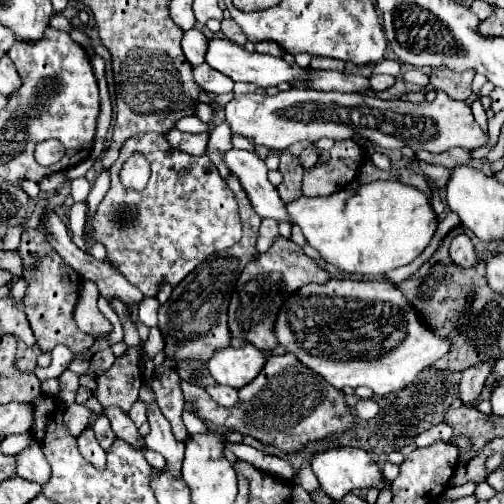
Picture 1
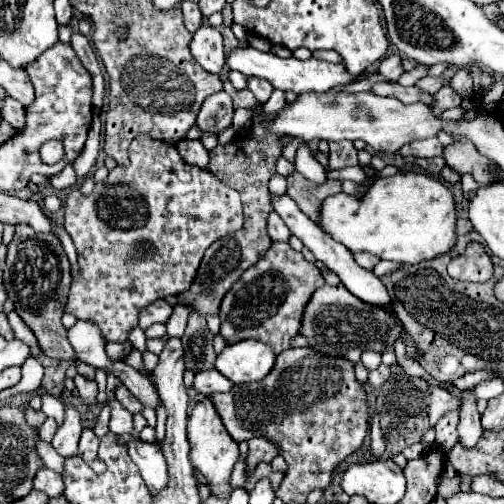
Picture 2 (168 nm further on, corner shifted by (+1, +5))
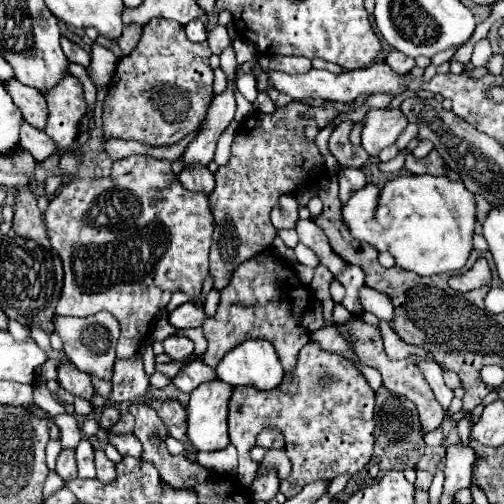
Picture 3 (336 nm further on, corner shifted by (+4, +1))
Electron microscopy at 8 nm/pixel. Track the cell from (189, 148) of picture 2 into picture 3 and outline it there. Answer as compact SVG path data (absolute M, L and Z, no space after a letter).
M194 167L192 171L182 171L180 173L180 183L188 191L198 191L210 195L214 189L214 175L206 167Z

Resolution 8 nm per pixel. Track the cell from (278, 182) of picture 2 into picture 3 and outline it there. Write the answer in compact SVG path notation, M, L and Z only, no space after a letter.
M282 195L278 205L272 209L272 225L276 229L296 229L298 203L290 195Z

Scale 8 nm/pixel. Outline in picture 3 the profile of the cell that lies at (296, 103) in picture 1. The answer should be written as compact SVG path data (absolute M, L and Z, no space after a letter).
M370 109L362 125L362 147L368 155L378 157L384 147L398 139L408 121L400 109Z

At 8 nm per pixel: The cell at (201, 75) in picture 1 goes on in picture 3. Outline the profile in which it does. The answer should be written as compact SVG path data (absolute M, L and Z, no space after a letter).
M240 73L236 85L238 85L238 91L240 91L250 103L256 99L258 89L256 89L256 77L254 77L254 73Z

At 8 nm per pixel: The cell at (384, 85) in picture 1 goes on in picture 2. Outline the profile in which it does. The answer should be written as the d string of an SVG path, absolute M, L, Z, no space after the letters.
M387 55L379 63L377 73L383 75L387 81L397 81L401 77L401 73L403 73L403 69L401 69L401 57L399 55Z

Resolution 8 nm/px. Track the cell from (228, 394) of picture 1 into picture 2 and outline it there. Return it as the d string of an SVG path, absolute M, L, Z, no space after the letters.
M217 369L199 371L195 375L195 389L203 395L211 395L217 391L229 391L231 387L233 387L233 383L227 377L223 377Z

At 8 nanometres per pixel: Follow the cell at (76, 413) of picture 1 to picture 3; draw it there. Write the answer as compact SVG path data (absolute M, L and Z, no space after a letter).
M62 449L58 463L56 463L56 473L62 477L64 483L68 483L76 477L76 459L74 459L72 449Z

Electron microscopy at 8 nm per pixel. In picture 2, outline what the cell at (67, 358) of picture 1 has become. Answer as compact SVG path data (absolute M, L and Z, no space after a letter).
M39 387L37 393L39 393L41 399L43 399L41 411L43 411L47 417L53 417L57 423L61 423L61 421L63 421L63 407L65 407L65 405L63 405L57 397L51 397L51 393L49 393L45 387Z

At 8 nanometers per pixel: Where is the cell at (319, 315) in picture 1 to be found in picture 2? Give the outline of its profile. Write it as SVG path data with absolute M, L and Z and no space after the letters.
M325 285L317 289L309 303L305 305L301 317L301 335L307 339L309 349L315 349L329 357L343 357L351 363L359 363L361 353L373 349L383 353L393 349L393 343L399 339L401 321L389 307L375 307L371 303L361 301L359 297L351 295L343 285L331 287Z

